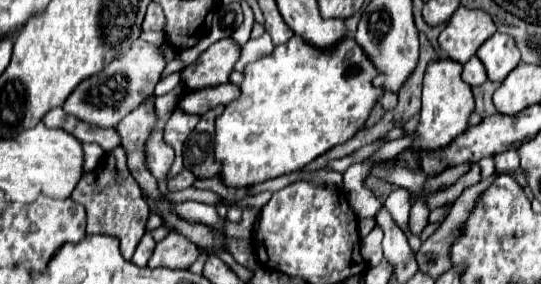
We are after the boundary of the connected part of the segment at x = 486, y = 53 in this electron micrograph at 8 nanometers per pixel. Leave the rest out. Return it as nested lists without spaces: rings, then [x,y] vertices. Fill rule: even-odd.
[[[493,34],[477,52],[489,80],[505,80],[507,74],[519,64],[519,50],[507,34]]]

